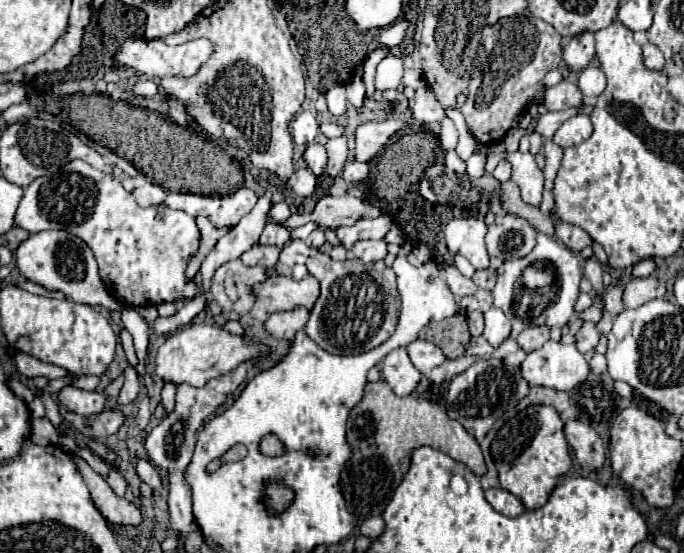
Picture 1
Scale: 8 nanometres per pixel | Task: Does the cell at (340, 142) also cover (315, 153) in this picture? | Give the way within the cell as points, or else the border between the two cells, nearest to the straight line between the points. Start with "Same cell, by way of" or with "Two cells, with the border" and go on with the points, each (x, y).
Two cells, with the border (325, 145), (328, 154), (328, 164), (326, 167), (327, 177)

